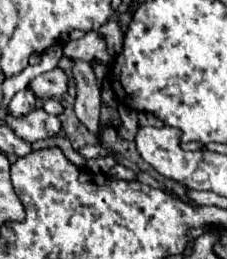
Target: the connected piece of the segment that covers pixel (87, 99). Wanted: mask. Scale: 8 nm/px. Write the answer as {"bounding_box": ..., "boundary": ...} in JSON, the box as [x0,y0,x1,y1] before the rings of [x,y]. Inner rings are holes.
{"bounding_box":[74,61,102,135],"boundary":[[[74,61],[74,79],[76,79],[76,103],[74,103],[76,115],[92,135],[98,135],[102,129],[100,125],[102,99],[90,63]]]}

